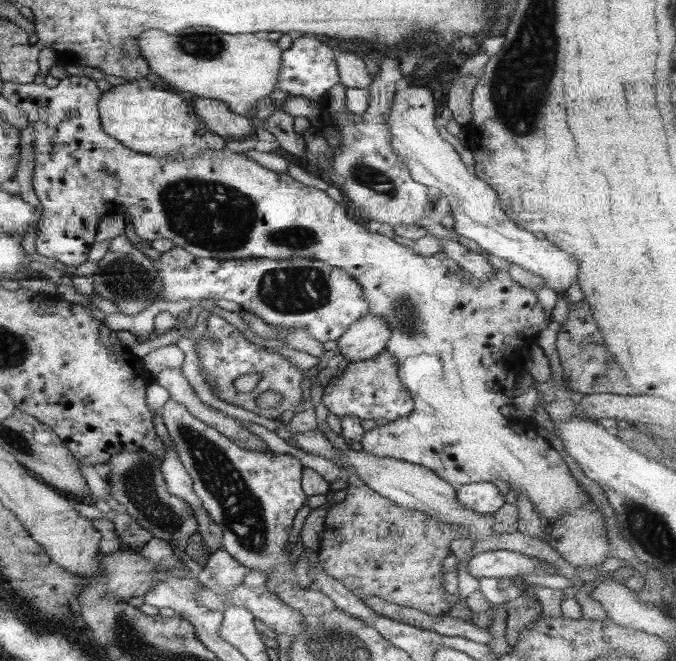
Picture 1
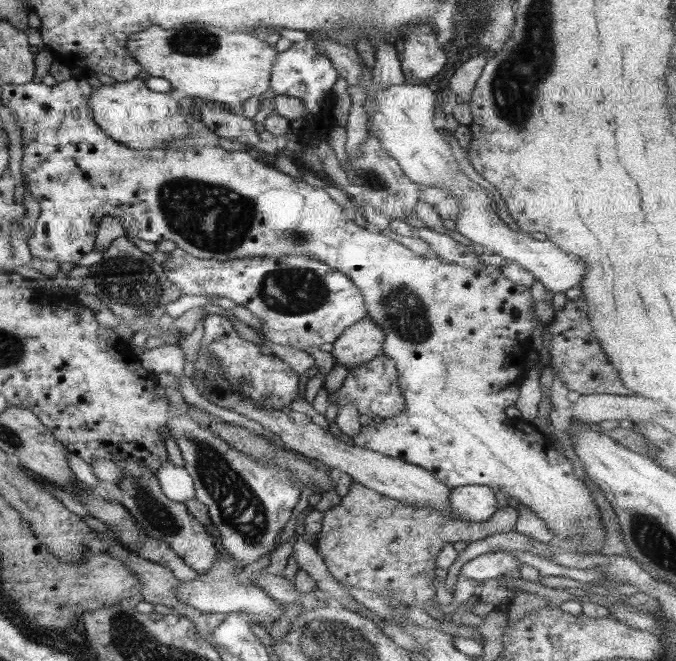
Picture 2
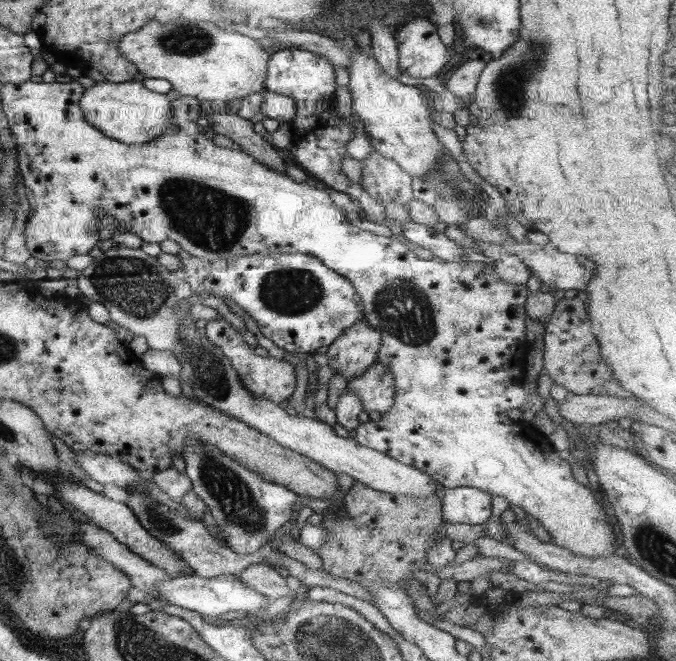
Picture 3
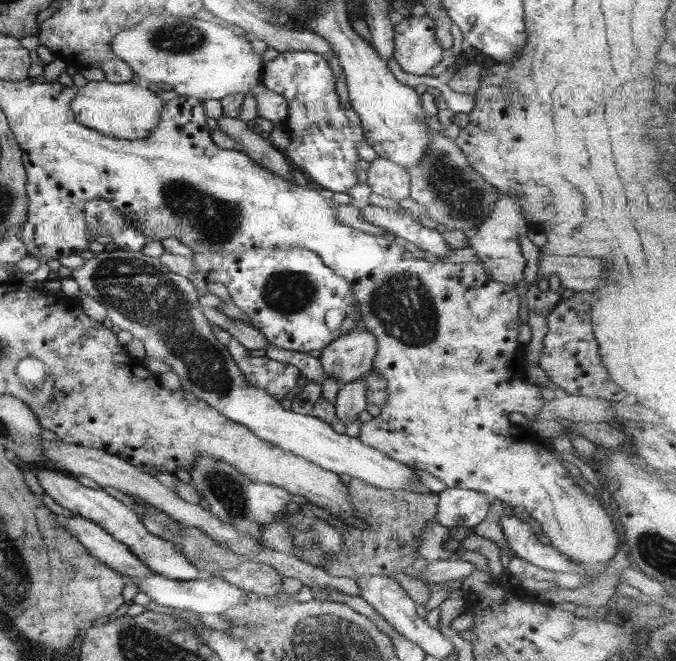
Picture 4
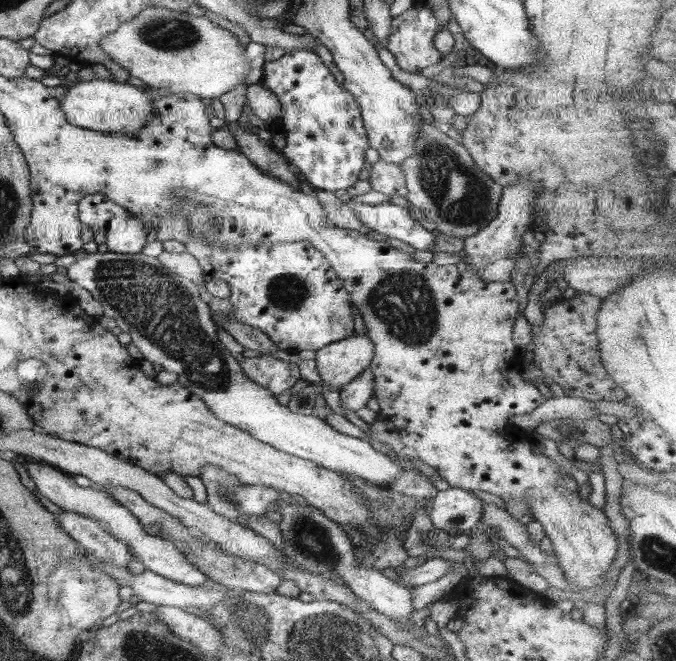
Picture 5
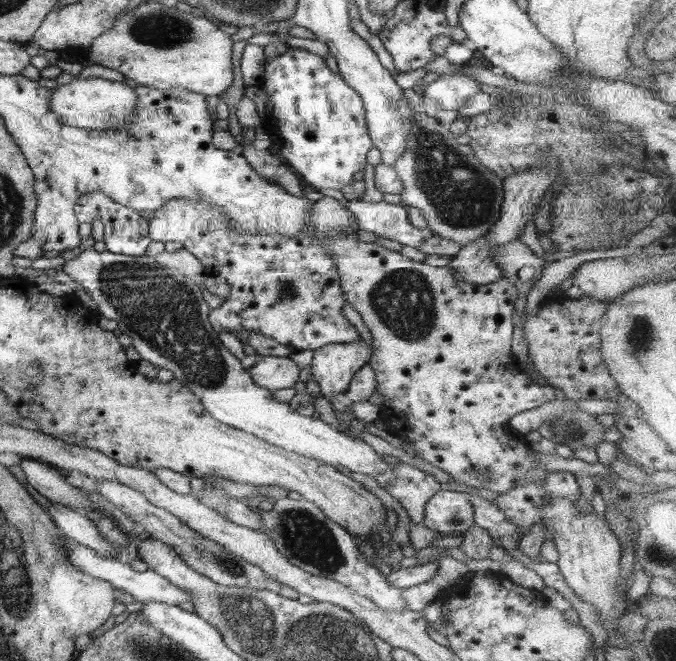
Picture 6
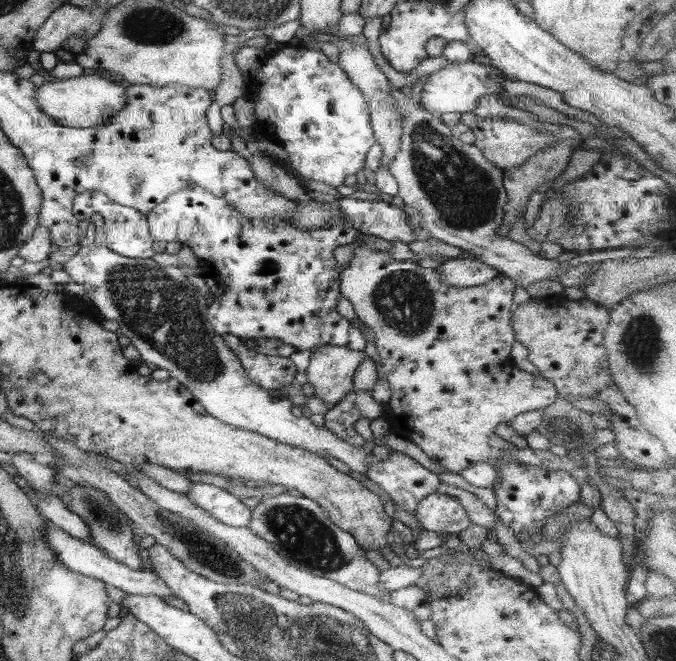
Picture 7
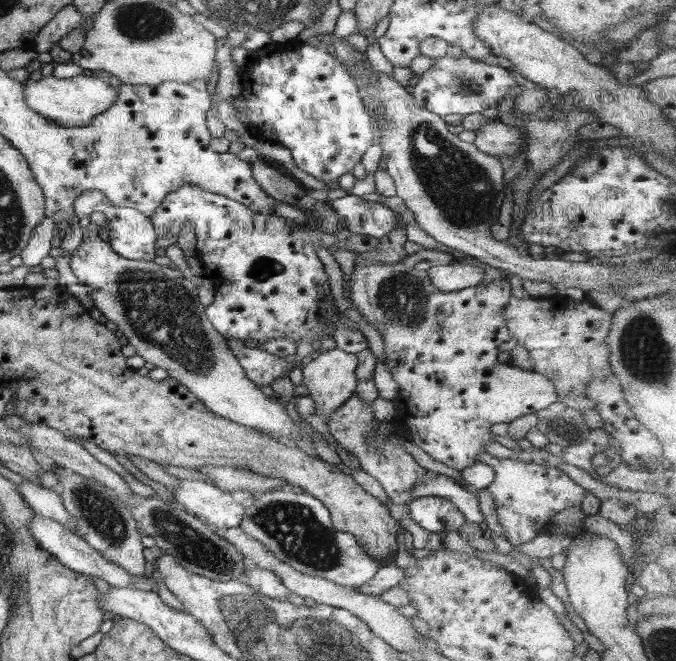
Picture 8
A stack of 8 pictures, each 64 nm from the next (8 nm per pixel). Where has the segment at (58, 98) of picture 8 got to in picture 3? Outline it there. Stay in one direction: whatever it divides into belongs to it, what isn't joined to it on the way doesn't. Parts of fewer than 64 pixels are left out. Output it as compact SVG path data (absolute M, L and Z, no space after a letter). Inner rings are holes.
M143 81L97 82L85 88L79 103L86 122L90 122L92 126L108 135L108 138L128 145L152 142L161 134L165 134L172 123L170 98L165 94L146 89Z

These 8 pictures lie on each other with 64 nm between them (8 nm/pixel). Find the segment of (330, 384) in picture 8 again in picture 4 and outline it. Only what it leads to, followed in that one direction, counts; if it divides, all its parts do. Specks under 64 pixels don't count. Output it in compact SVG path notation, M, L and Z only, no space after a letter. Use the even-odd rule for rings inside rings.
M361 321L356 329L326 346L319 360L326 378L346 384L364 378L373 370L377 349L376 336Z

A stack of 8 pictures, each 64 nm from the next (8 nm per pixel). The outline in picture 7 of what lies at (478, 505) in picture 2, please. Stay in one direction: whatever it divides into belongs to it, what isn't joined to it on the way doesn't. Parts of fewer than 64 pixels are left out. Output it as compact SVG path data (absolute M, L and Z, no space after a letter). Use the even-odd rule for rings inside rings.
M438 491L419 502L416 517L422 528L446 537L458 535L473 523L455 496Z

